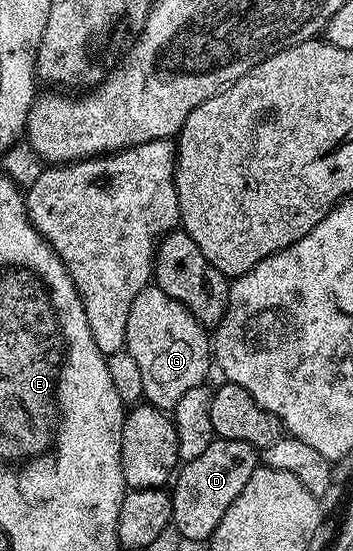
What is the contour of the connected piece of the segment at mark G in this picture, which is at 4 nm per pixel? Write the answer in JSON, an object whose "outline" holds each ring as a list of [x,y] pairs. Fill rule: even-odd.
{"outline":[[[153,284],[145,286],[132,300],[124,348],[140,368],[145,401],[159,410],[173,411],[176,400],[188,388],[203,385],[210,366],[212,370],[212,342],[207,327],[201,326],[180,300],[172,300],[168,292]]]}

